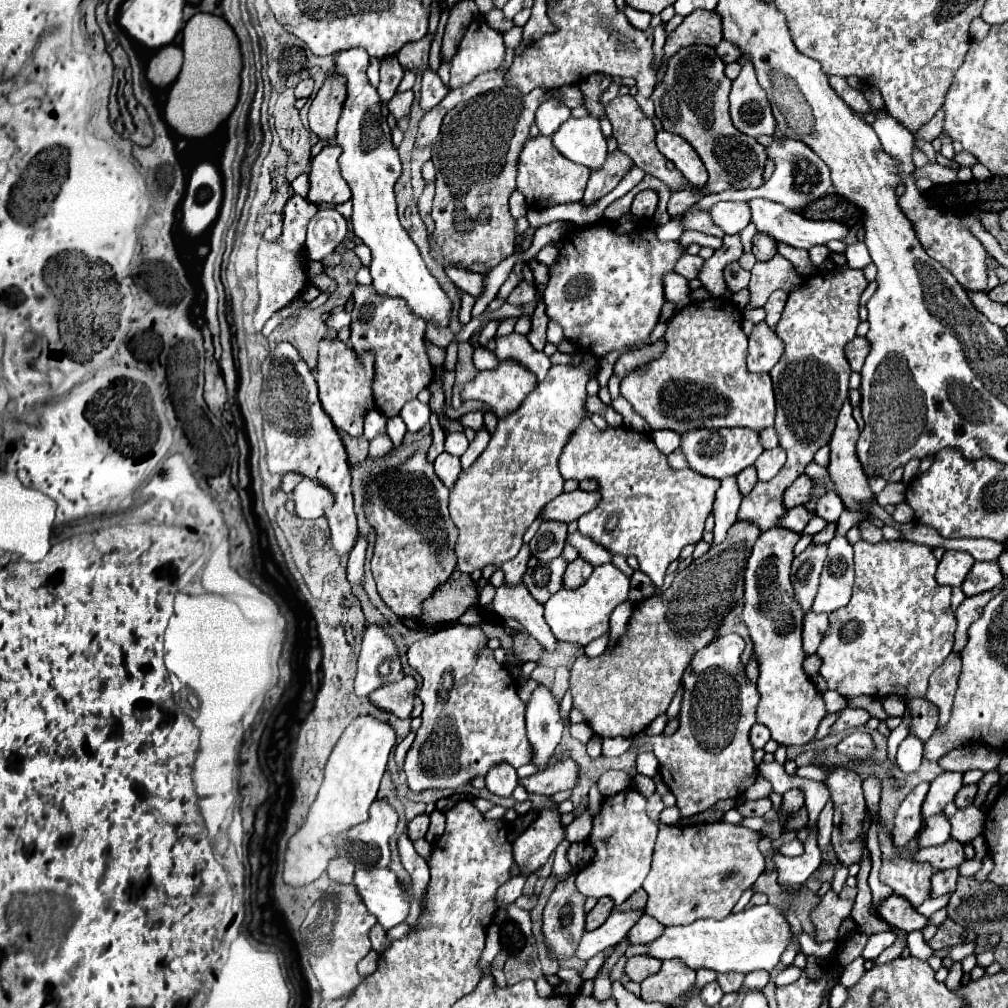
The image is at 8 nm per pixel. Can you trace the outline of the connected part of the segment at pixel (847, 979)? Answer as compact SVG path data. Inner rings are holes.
M856 957L856 961L852 961L850 965L846 965L842 969L842 985L844 987L852 987L864 973L864 959L862 957Z

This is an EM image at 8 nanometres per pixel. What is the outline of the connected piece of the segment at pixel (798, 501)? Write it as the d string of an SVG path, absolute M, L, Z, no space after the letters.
M806 475L798 477L784 493L784 505L788 509L796 507L796 505L804 505L806 501L810 501L810 483L812 479L808 479Z

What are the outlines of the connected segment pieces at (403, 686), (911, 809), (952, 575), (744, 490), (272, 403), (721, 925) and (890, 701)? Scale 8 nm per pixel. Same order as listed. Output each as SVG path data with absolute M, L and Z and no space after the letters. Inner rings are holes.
M404 675L402 681L396 681L394 685L382 685L382 689L376 689L370 693L370 701L378 705L380 709L386 709L394 713L396 717L410 717L414 707L414 691L416 691L416 679L410 675Z
M922 781L918 783L910 795L902 801L898 813L896 813L896 819L894 819L894 829L892 829L892 835L894 835L894 843L898 847L906 845L910 839L918 837L920 829L922 829L922 801L926 799L926 793L928 793L928 787L930 783Z
M946 551L942 561L938 563L936 579L938 579L940 585L960 587L972 565L974 565L974 557L970 553L966 553L966 551Z
M750 465L750 469L744 469L742 473L738 473L738 487L742 495L748 495L752 491L752 487L756 485L758 477L756 477L756 469Z
M280 343L270 357L262 363L264 389L260 397L260 407L264 413L264 441L266 441L266 461L270 473L288 473L298 471L306 477L314 477L322 481L336 497L332 509L326 511L326 519L330 525L330 541L336 553L346 559L350 549L358 537L356 513L352 505L352 489L350 489L350 467L346 447L334 429L328 413L322 409L318 401L318 383L314 371L298 357L298 349L290 343Z
M760 905L752 909L744 909L740 913L730 913L728 917L716 921L716 919L698 919L690 925L682 927L666 927L664 933L650 943L648 955L666 961L666 959L682 959L688 967L700 969L708 967L718 973L728 971L772 971L780 955L786 951L786 947L796 939L792 933L792 927L784 915L784 909L778 905Z
M886 697L886 699L884 699L884 711L886 711L888 715L896 715L896 717L900 717L902 711L904 711L904 703L902 703L902 699L900 699L900 697Z

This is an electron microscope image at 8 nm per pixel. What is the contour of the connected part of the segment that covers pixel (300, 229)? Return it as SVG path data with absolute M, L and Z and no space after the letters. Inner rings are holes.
M292 195L284 207L284 231L280 235L280 245L262 241L258 249L258 291L260 291L260 303L254 315L254 325L260 331L264 323L288 301L292 301L300 291L308 285L306 279L306 257L304 257L304 237L306 237L306 225L312 219L312 215L318 211L316 205L310 205L300 195Z

